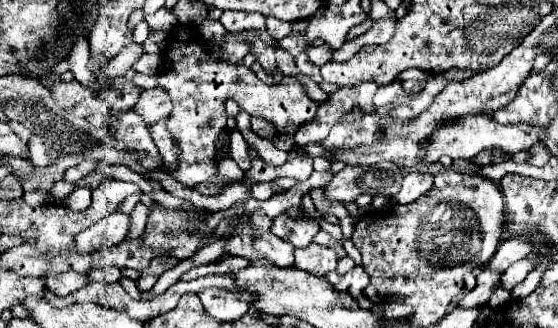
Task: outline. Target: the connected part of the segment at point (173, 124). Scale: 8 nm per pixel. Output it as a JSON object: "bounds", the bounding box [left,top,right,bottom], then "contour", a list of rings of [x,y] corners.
{"bounds":[159,25,317,187],"contour":[[[175,25],[171,29],[171,37],[167,37],[167,45],[171,45],[173,39],[179,45],[179,55],[167,55],[163,59],[163,67],[169,71],[159,73],[159,87],[163,87],[173,101],[173,111],[167,117],[167,129],[179,149],[177,169],[173,173],[179,183],[193,187],[217,175],[215,139],[227,125],[227,99],[235,99],[249,115],[269,119],[281,135],[293,135],[303,123],[315,117],[317,103],[307,97],[297,79],[283,77],[281,85],[263,85],[263,81],[257,79],[257,75],[245,65],[217,61],[204,45],[187,45],[189,41],[201,41],[201,33],[193,25]]]}

